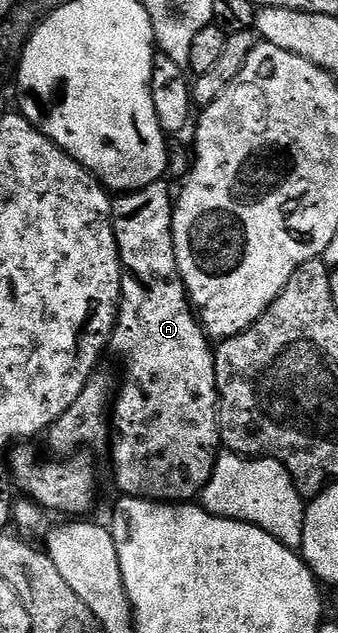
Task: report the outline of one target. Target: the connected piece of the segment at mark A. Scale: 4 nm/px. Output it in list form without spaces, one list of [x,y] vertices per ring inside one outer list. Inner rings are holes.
[[[160,180],[140,190],[120,193],[111,203],[111,228],[119,249],[123,279],[109,350],[123,361],[123,378],[121,374],[113,398],[109,447],[120,495],[187,504],[202,495],[221,450],[219,393],[215,387],[215,350],[210,346],[209,335],[192,307],[177,268],[171,235],[175,215],[173,190],[171,194],[165,183]]]

